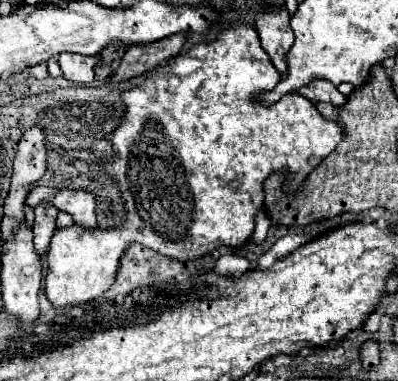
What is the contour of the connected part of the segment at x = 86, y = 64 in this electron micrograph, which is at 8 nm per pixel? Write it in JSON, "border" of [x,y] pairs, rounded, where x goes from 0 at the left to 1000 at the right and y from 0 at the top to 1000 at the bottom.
{"border":[[[153,144],[148,150],[148,171],[158,186],[158,202],[193,218],[193,223],[214,223],[229,218],[239,202],[239,176],[254,160],[254,144],[239,150],[204,150],[204,144]]]}

